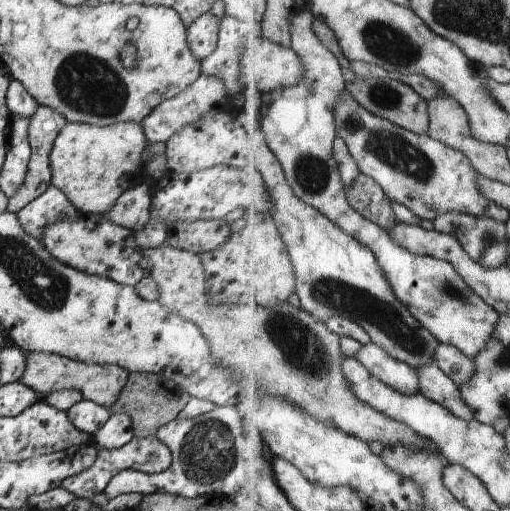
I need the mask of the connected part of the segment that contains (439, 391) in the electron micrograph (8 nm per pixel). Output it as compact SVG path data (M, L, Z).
M437 361L420 369L422 392L432 400L453 410L465 421L478 419L477 412L468 404L460 386Z

